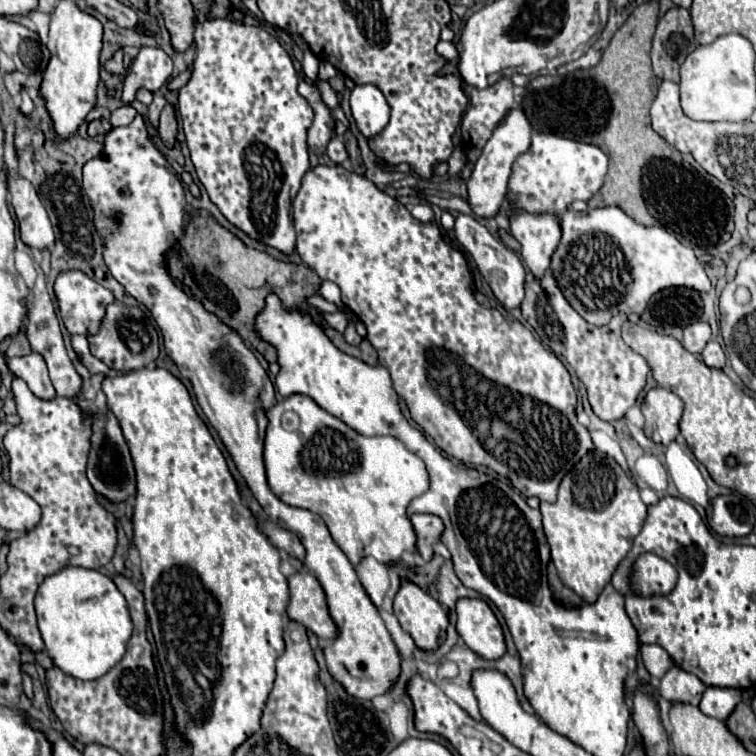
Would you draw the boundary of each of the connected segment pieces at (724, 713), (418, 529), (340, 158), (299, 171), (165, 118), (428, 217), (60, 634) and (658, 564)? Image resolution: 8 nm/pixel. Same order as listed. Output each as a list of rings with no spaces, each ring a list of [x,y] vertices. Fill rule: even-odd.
[[[707,687],[703,691],[703,699],[699,703],[699,709],[709,717],[717,717],[721,721],[727,721],[727,717],[737,707],[739,699],[741,699],[741,691],[739,689]]]
[[[411,515],[409,519],[417,535],[417,543],[415,543],[417,555],[423,557],[423,561],[429,561],[433,555],[431,545],[437,543],[443,533],[443,521],[437,515]]]
[[[337,135],[331,137],[331,141],[329,141],[329,145],[327,145],[327,155],[329,155],[329,159],[331,159],[333,163],[337,163],[337,165],[343,165],[343,163],[347,161],[347,149],[345,149],[343,141],[341,141]]]
[[[203,19],[201,23],[195,23],[195,43],[197,43],[197,55],[195,55],[195,61],[193,61],[193,75],[187,81],[187,85],[183,85],[179,89],[177,109],[179,109],[181,121],[183,121],[187,145],[189,145],[191,159],[193,159],[193,165],[197,169],[197,175],[199,175],[201,183],[205,185],[211,201],[221,209],[221,213],[235,227],[245,231],[249,237],[261,239],[263,243],[283,251],[285,255],[291,255],[293,249],[295,249],[295,225],[293,225],[293,217],[291,217],[291,191],[299,191],[301,179],[309,171],[307,127],[311,125],[311,119],[313,119],[311,105],[297,93],[299,79],[297,79],[297,71],[293,67],[293,61],[291,61],[289,53],[279,45],[279,41],[275,37],[271,37],[263,27],[251,27],[251,25],[231,21],[231,19],[213,19],[213,21]]]
[[[171,103],[165,105],[161,113],[161,123],[159,123],[159,135],[165,147],[173,149],[175,147],[175,137],[177,137],[177,119],[175,119],[175,109]]]
[[[423,203],[415,205],[415,207],[411,209],[411,215],[413,215],[415,219],[423,221],[423,223],[427,223],[427,221],[433,221],[433,209],[431,209],[429,205],[423,205]]]
[[[65,567],[47,577],[35,597],[37,623],[53,663],[67,675],[83,681],[103,677],[123,655],[131,637],[131,617],[113,579],[83,567]]]
[[[639,555],[631,583],[639,595],[665,595],[675,585],[675,569],[657,555]]]

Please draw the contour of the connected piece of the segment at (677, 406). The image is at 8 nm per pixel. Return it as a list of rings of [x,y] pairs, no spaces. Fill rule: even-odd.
[[[655,387],[649,389],[643,405],[645,435],[655,443],[671,443],[679,435],[679,419],[683,413],[683,401],[669,389]]]

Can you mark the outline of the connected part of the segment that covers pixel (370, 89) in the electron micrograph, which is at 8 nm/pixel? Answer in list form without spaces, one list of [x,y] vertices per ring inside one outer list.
[[[359,85],[351,91],[351,115],[357,129],[367,137],[377,137],[389,123],[389,105],[375,85]]]

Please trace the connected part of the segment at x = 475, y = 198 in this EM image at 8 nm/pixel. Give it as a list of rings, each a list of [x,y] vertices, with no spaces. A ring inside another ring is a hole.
[[[521,107],[511,109],[509,115],[493,131],[487,145],[483,147],[481,157],[477,159],[477,163],[473,167],[473,173],[467,181],[467,203],[477,217],[487,217],[489,219],[489,217],[495,217],[499,213],[499,209],[501,209],[501,205],[505,203],[505,197],[507,197],[511,167],[513,167],[517,155],[527,151],[527,143],[531,143],[531,125],[525,117],[525,113],[521,111]]]

